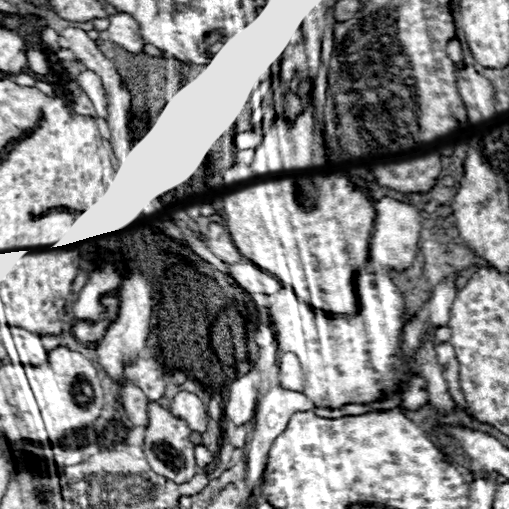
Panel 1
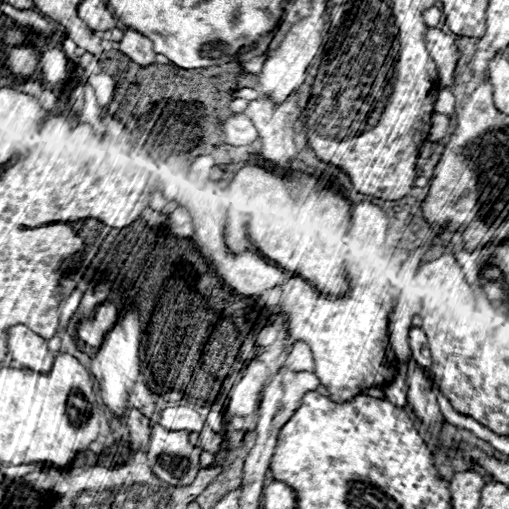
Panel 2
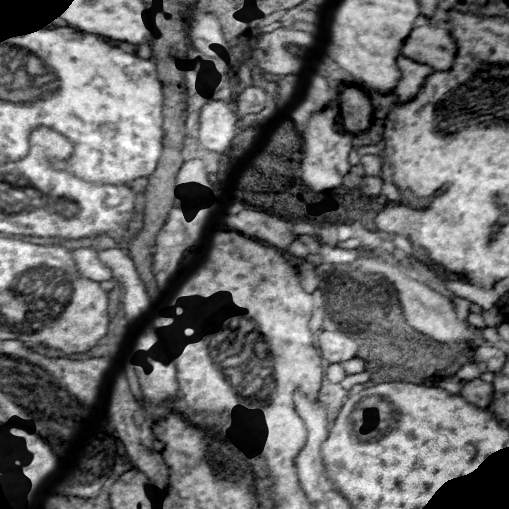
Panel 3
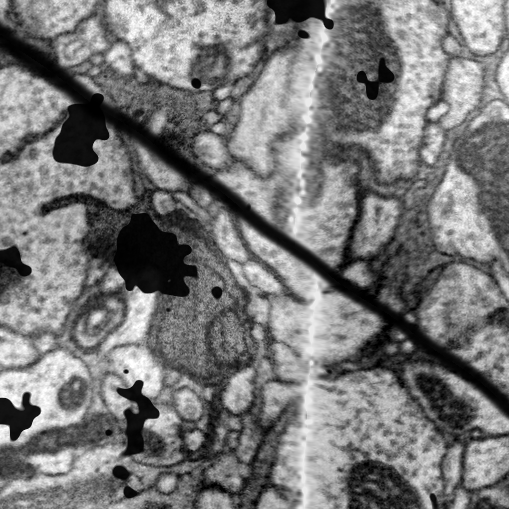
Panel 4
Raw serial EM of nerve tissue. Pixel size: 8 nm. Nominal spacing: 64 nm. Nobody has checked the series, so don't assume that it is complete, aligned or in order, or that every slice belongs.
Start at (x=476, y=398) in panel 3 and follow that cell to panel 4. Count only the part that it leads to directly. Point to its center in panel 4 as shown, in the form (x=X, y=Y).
(x=119, y=56)

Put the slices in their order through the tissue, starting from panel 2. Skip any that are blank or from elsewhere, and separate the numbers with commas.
2, 1, 4, 3

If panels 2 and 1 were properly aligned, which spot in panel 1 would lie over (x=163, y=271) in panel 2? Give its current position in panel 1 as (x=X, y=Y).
(x=163, y=260)

